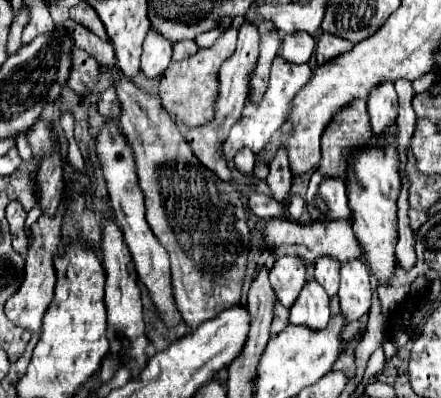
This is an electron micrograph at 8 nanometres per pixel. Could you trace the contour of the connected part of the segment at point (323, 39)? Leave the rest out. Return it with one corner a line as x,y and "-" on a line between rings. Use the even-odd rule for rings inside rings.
324,31
318,37
316,61
318,61
318,65
322,65
322,63
326,63
326,61
330,61
330,59
334,59
334,57
350,51
350,49
352,49
352,43
350,41
344,41
342,37
336,37
336,35

